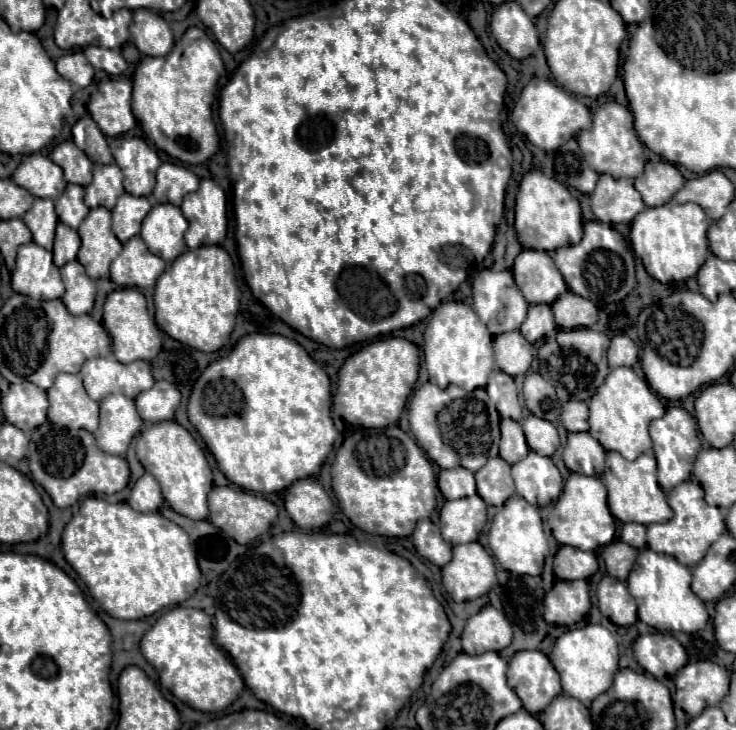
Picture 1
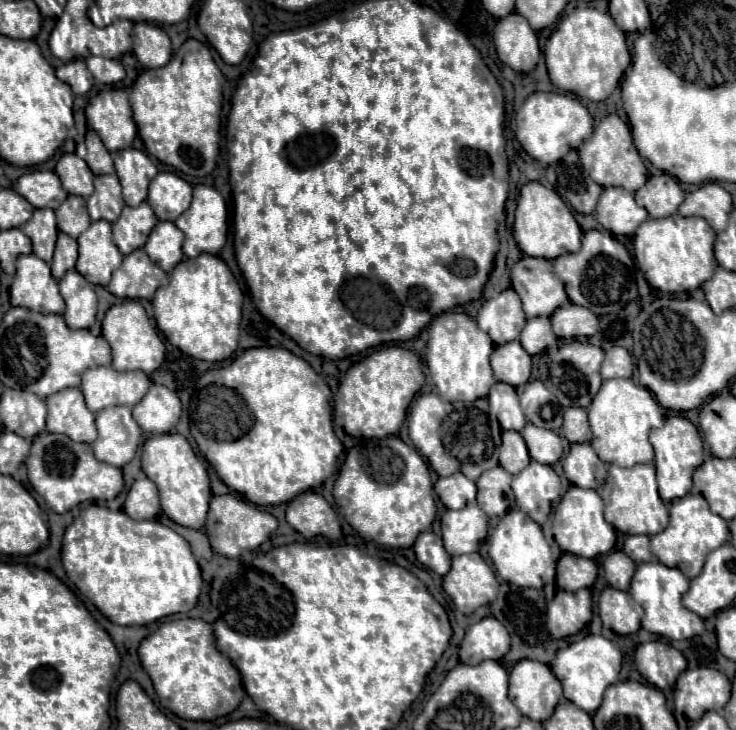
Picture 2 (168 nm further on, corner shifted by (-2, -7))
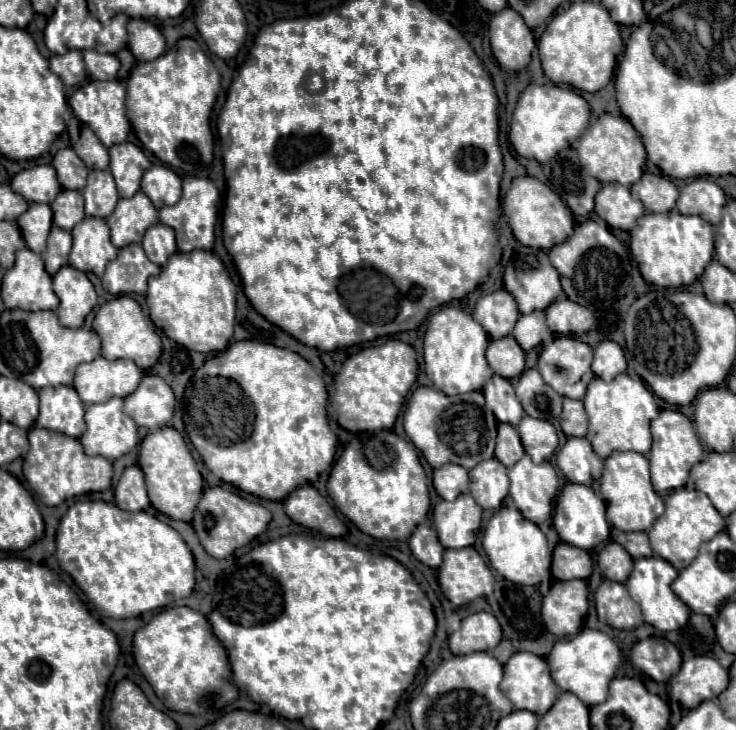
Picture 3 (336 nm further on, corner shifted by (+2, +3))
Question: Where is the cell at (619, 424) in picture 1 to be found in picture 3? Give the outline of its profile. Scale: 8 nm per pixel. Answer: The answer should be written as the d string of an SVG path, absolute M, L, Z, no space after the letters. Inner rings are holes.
M627 372L615 376L611 382L595 378L587 388L583 404L589 416L587 440L591 442L599 458L607 458L613 450L633 450L639 454L647 454L651 450L649 422L659 414L659 406L655 402L655 396L641 380L633 380Z

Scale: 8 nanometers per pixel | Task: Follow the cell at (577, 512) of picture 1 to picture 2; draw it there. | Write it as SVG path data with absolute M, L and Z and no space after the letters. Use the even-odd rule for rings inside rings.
M571 486L561 502L557 504L553 516L553 536L563 552L583 556L583 558L597 558L607 554L615 546L615 528L605 522L603 518L603 500L595 490L585 490L579 486Z

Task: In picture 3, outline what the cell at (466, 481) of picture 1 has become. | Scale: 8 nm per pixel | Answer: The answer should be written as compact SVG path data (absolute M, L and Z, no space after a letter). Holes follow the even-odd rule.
M445 464L433 472L433 486L445 500L455 500L459 494L469 492L469 474L459 464Z

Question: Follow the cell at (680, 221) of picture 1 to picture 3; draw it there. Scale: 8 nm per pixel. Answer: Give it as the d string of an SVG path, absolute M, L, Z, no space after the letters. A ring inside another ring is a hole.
M679 210L665 214L647 212L631 230L631 254L649 284L681 288L693 284L713 258L715 230L701 216L683 216Z

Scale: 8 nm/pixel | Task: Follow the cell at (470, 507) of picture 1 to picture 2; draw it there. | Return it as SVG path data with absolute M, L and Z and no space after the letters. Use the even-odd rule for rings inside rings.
M479 506L447 510L441 516L441 534L445 550L451 556L477 552L487 536L487 514Z

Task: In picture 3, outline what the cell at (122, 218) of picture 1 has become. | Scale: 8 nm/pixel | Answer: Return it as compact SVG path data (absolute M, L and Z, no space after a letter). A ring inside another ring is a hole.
M137 192L131 198L121 198L115 212L107 218L107 226L111 228L111 242L117 248L141 242L145 230L157 222L159 214L143 192Z

